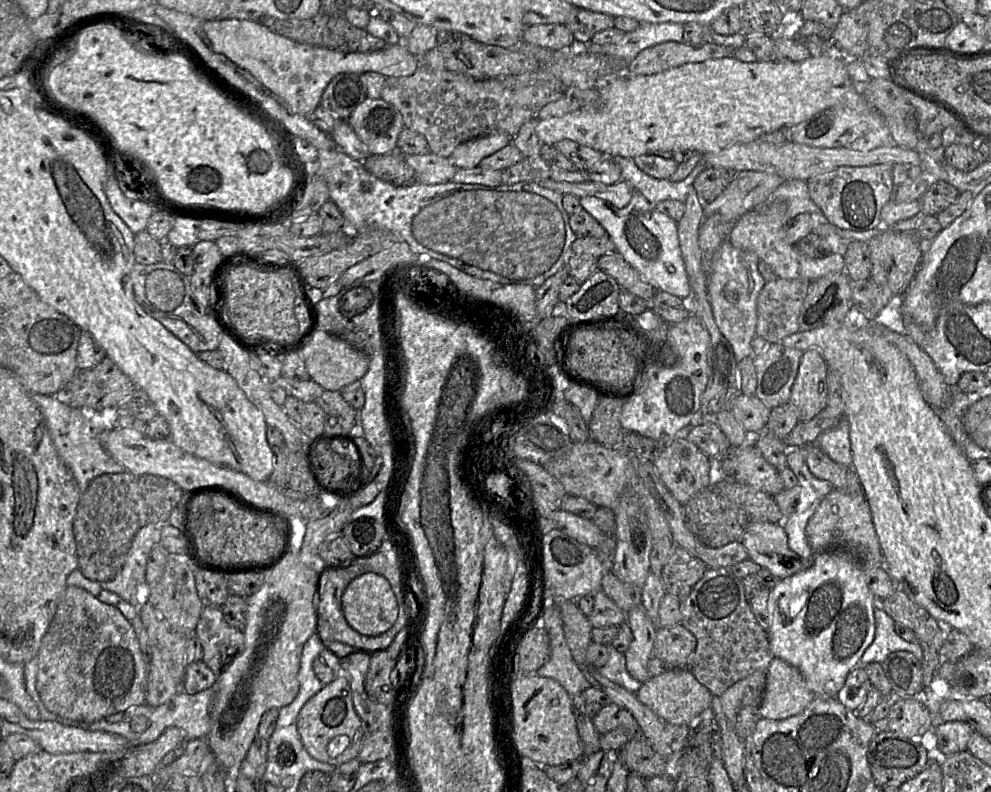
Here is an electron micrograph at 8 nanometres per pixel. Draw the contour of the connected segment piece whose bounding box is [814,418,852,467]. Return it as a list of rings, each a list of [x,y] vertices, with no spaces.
[[[843,418],[835,427],[818,436],[815,443],[833,461],[852,467],[849,423]]]

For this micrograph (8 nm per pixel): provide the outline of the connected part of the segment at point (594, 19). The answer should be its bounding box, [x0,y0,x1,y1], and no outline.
[565,9,615,44]

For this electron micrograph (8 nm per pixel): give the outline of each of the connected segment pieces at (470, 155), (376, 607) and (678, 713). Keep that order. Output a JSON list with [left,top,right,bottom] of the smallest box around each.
[[449,133,512,169],[341,572,398,636],[635,668,713,725]]

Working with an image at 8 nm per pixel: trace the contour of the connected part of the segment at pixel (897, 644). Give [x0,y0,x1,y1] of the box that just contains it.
[858,603,923,666]

